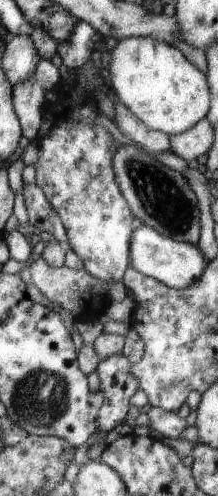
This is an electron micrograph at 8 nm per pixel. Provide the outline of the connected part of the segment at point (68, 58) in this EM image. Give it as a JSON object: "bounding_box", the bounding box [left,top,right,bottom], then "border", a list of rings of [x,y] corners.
{"bounding_box":[57,21,104,69],"border":[[[78,21],[74,30],[70,32],[70,38],[58,44],[57,53],[62,58],[64,66],[78,69],[90,60],[90,50],[103,39],[104,37],[100,32],[96,32],[86,22]]]}

